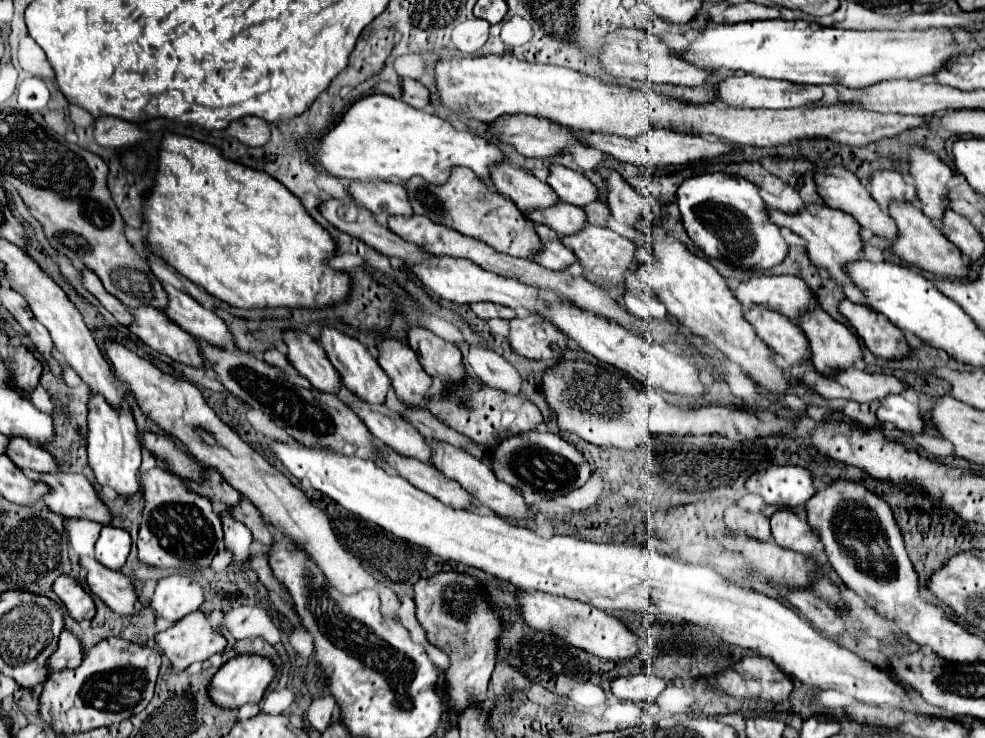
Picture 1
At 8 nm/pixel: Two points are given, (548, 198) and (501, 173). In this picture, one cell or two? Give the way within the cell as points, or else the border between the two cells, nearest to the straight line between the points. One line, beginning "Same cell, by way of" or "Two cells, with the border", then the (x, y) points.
Same cell, by way of (518, 177)

